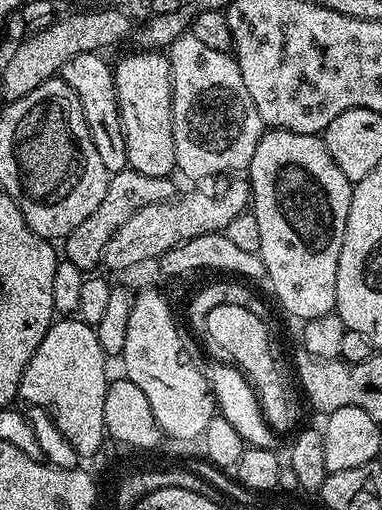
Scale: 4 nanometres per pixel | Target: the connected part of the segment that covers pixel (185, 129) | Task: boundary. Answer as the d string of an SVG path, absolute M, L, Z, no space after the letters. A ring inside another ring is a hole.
M192 34L179 37L170 45L168 55L174 91L174 138L178 141L177 171L187 172L194 180L206 180L210 172L241 173L238 171L243 171L250 156L256 154L260 121L235 61L227 53L210 52Z

